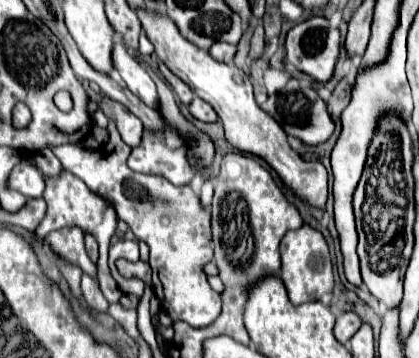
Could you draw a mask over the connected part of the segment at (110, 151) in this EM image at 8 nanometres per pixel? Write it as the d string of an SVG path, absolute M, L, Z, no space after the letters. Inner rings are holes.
M108 123L109 141L99 147L97 151L81 149L77 145L53 145L51 151L61 161L63 169L85 181L85 185L95 191L97 195L105 197L117 211L119 219L123 219L129 229L135 233L139 241L145 241L151 249L151 267L153 267L153 291L159 299L161 308L169 314L173 321L185 321L191 327L207 327L211 325L219 313L221 313L221 295L215 293L207 281L207 275L203 267L213 261L213 249L211 249L211 213L207 207L203 207L199 195L191 189L191 185L175 187L163 177L153 175L141 175L127 167L127 157L131 153L131 147L123 143L119 131L115 129L115 123Z

